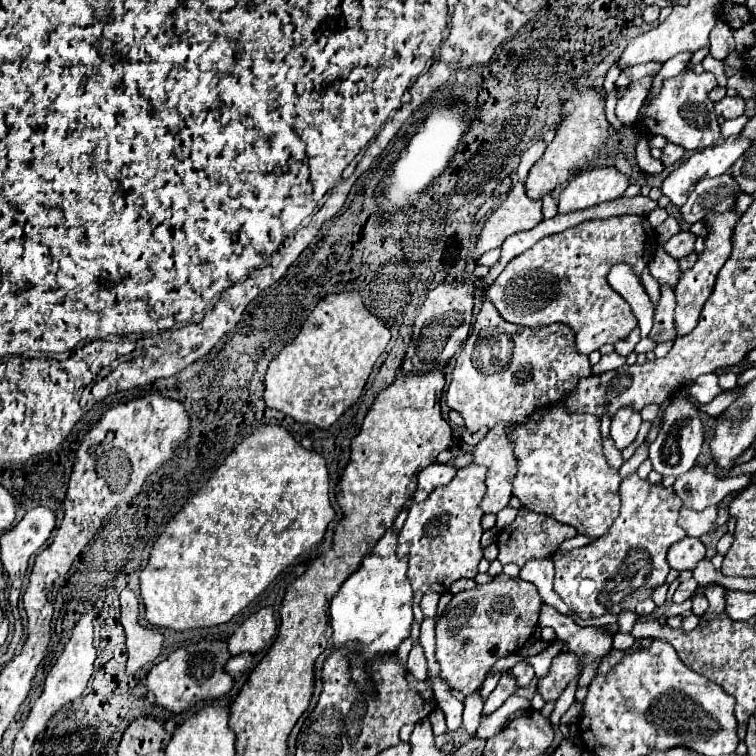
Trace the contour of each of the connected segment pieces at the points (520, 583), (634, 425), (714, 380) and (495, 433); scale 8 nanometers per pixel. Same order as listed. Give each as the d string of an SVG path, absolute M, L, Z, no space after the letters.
M506 574L452 596L436 622L436 660L450 688L460 690L464 696L478 690L488 668L498 658L518 652L534 634L540 604L542 600L534 584Z
M624 406L618 410L618 414L614 414L610 434L612 434L612 440L618 450L626 450L636 440L640 424L642 424L642 418L632 408Z
M714 372L696 378L696 382L692 382L688 390L690 390L690 396L698 398L698 402L710 402L718 394L722 394L722 388L718 384L718 376Z
M504 422L496 424L486 438L474 448L474 462L486 466L486 494L480 502L484 514L496 514L506 508L512 496L512 480L516 474L516 460L512 446L504 432Z

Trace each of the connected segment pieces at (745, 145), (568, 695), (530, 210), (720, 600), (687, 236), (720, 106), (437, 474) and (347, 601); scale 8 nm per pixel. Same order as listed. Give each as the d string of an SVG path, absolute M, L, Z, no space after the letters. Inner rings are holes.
M736 134L724 138L716 146L694 152L688 160L684 160L668 174L662 184L662 192L672 200L672 204L682 206L698 180L724 174L750 148L750 144L750 138Z
M572 682L572 684L564 690L564 694L556 700L554 710L552 710L552 714L550 714L550 722L552 722L554 726L560 724L560 716L574 704L574 692L576 692L576 682Z
M518 182L510 190L508 198L484 222L472 260L476 262L484 252L500 248L508 236L534 228L538 222L542 222L542 218L542 202L530 200L524 192L524 184Z
M712 584L712 586L704 588L704 596L710 602L710 608L704 614L704 618L714 618L716 614L722 614L724 612L724 594L726 594L726 588L722 588L718 584Z
M678 232L676 236L672 236L666 244L662 244L662 248L676 260L680 260L682 256L690 254L694 250L694 240L696 236L692 232Z
M726 96L724 102L722 100L716 102L716 112L724 114L726 118L738 118L744 114L744 110L746 110L746 104L740 96L732 96L732 98Z
M430 464L430 466L426 466L426 468L418 474L418 488L416 488L412 500L414 500L414 502L426 500L436 486L448 484L454 474L456 474L456 468L452 468L452 466L448 466L448 464Z
M388 528L386 534L378 540L374 550L362 560L360 568L340 586L330 602L332 610L332 642L346 644L348 640L356 640L362 654L352 656L352 676L354 680L372 690L372 684L366 680L364 664L372 662L376 656L384 656L386 652L394 652L404 638L410 636L412 624L412 588L406 576L408 558L400 558L396 554L398 534L394 528Z

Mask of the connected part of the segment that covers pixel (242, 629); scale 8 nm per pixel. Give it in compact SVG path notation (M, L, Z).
M262 608L256 614L252 614L244 624L238 626L238 630L228 640L228 650L232 656L242 652L262 652L266 650L276 636L276 618L272 608Z

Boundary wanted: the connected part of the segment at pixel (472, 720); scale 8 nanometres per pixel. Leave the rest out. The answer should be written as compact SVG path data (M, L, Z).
M474 692L472 696L468 696L464 700L464 730L468 734L468 738L474 738L474 732L480 724L480 714L482 714L482 700L480 694Z

